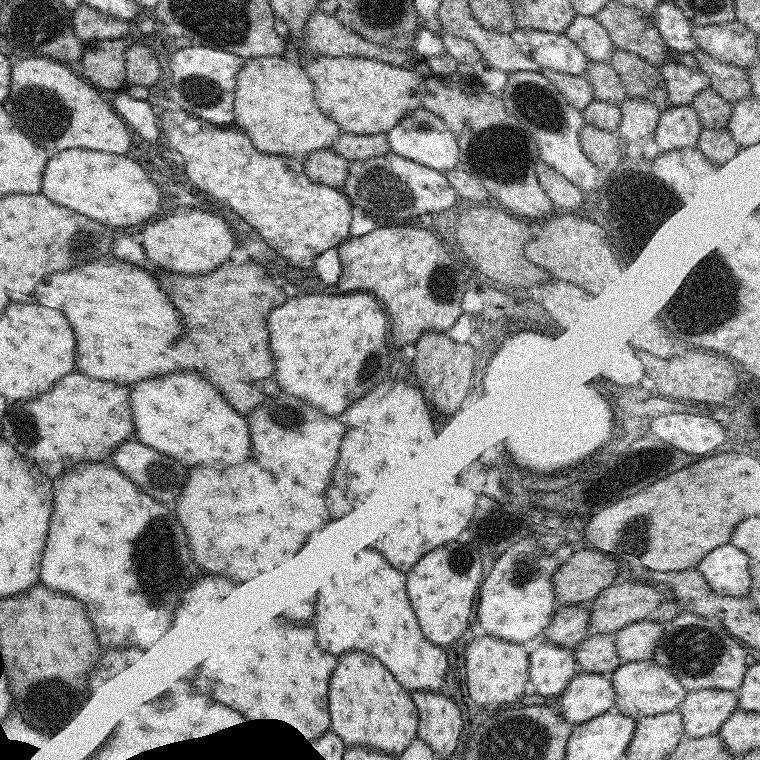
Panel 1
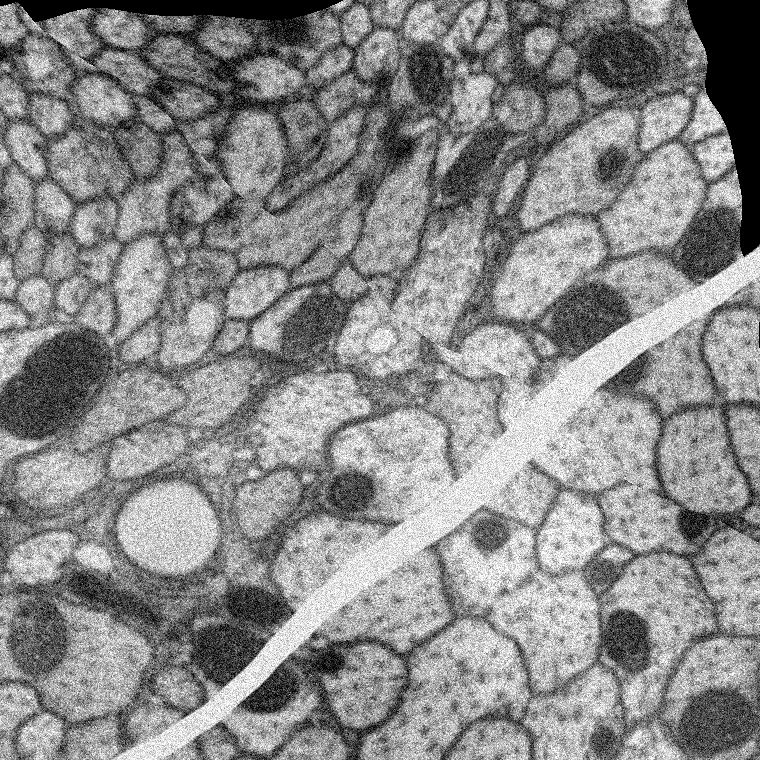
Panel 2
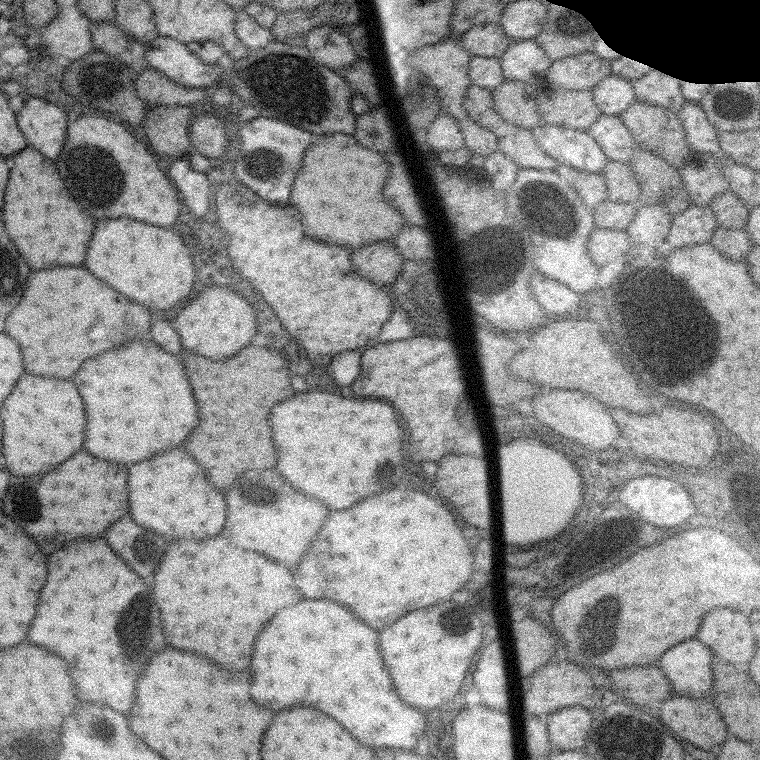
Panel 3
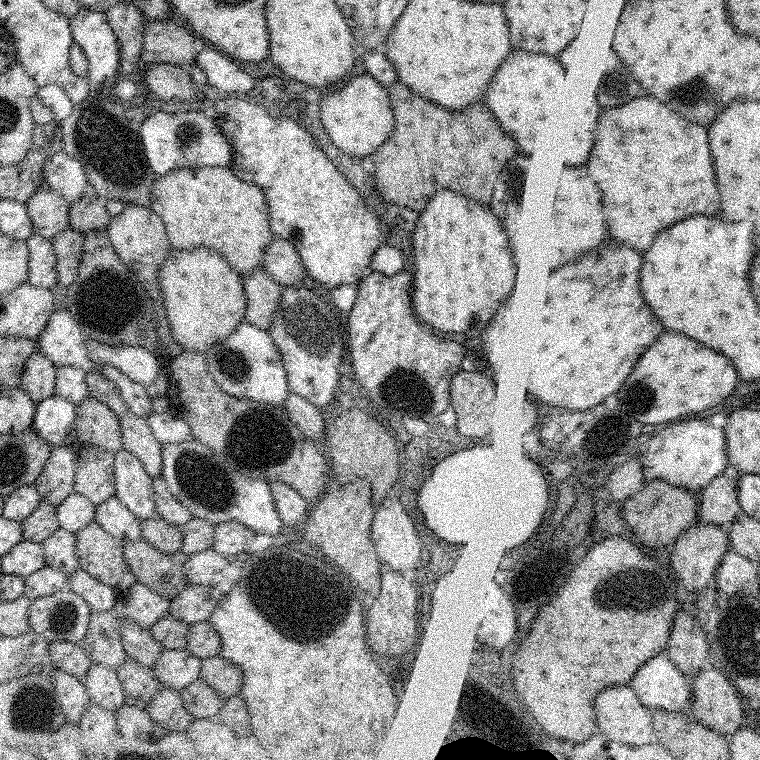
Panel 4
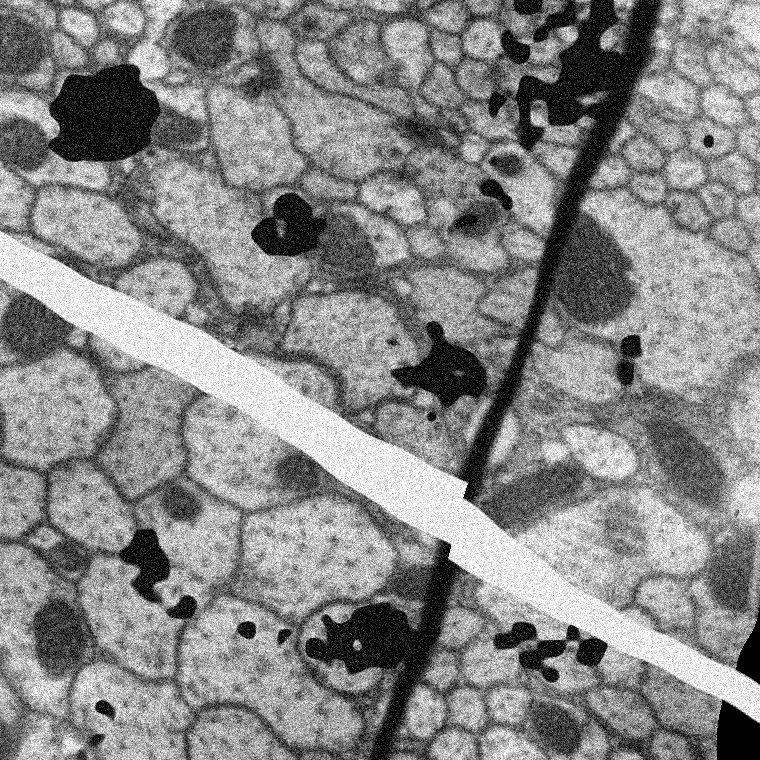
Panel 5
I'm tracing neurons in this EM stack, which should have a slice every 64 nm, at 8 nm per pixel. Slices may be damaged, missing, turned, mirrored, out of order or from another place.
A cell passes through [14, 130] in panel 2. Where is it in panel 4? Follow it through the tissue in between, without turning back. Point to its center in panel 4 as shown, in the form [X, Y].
[76, 512]

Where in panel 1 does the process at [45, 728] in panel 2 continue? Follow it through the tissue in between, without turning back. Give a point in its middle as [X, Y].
[724, 567]

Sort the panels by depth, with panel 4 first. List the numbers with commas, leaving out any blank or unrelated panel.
4, 3, 1, 5, 2

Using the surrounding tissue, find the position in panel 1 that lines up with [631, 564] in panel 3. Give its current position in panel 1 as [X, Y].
[662, 484]

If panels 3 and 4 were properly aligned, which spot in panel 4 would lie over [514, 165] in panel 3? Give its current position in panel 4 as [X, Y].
[161, 437]

